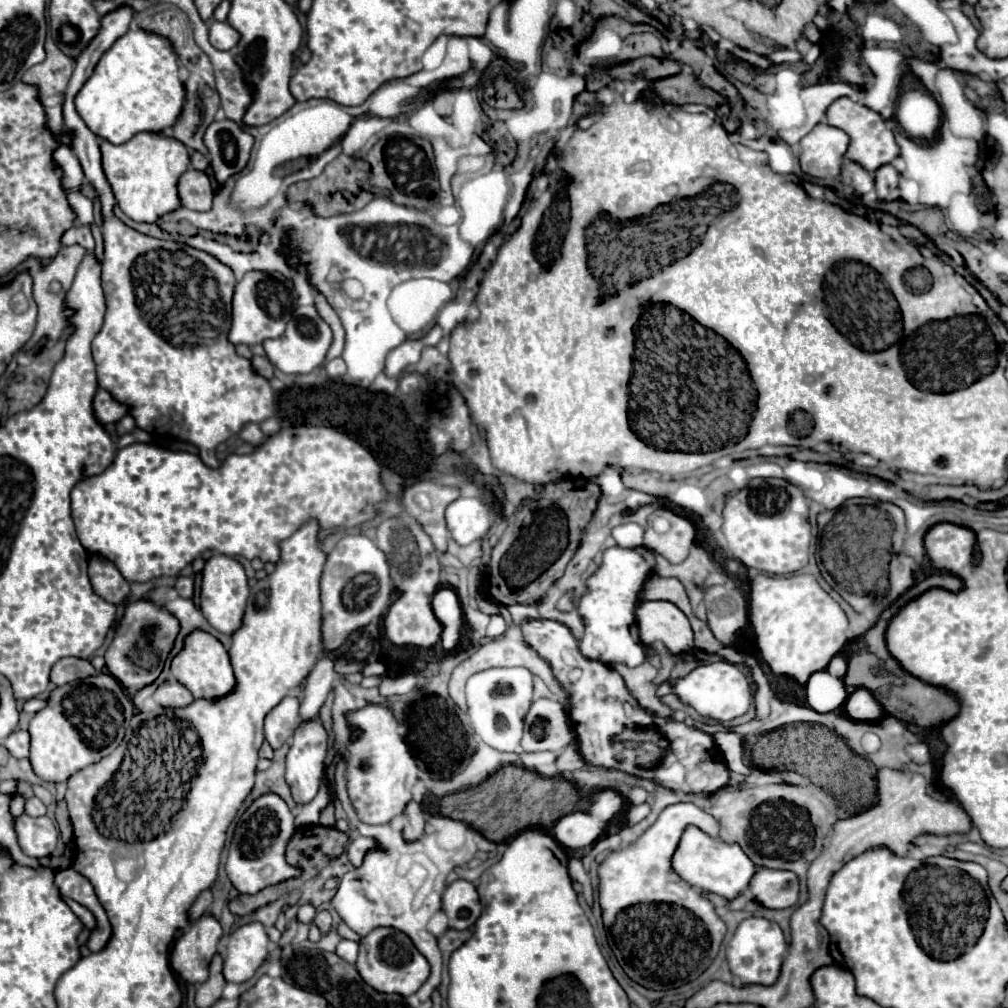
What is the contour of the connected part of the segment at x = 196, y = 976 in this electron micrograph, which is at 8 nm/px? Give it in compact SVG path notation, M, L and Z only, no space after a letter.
M203 915L199 921L191 925L189 931L185 931L183 937L177 939L173 951L171 951L171 967L173 971L187 983L201 983L207 979L207 969L211 963L211 957L217 953L217 941L221 939L221 925L215 917Z

